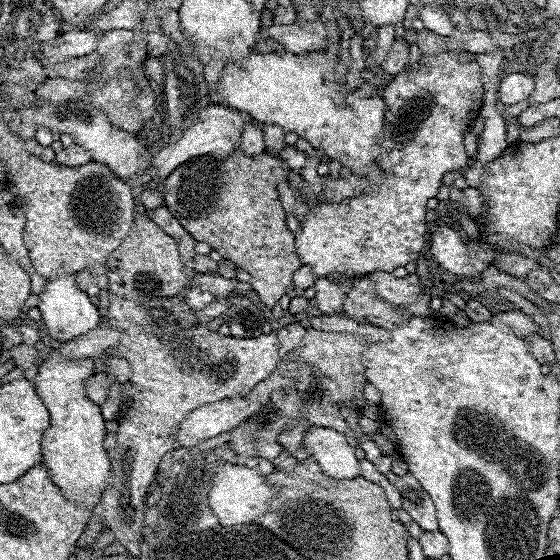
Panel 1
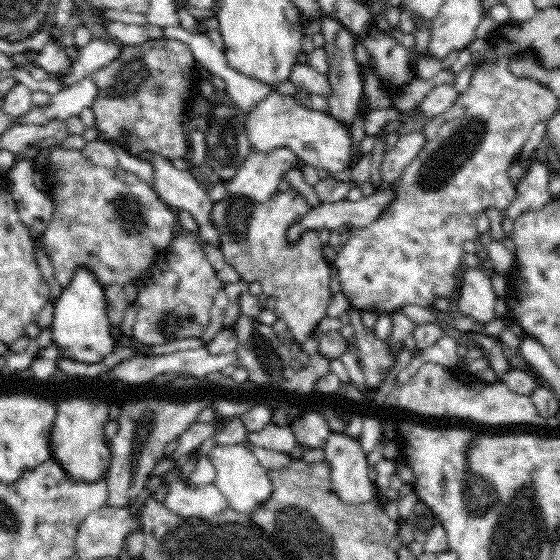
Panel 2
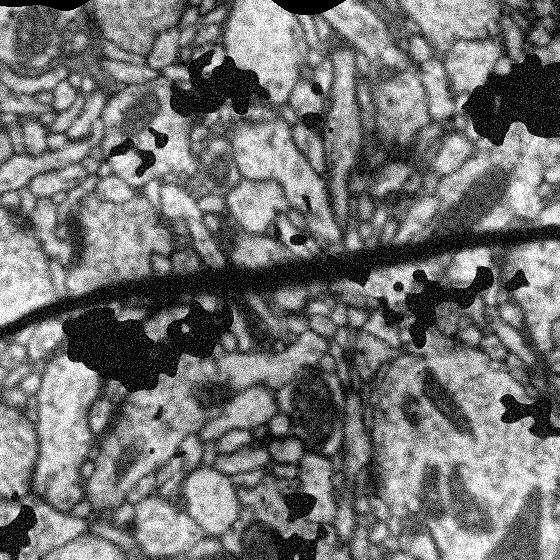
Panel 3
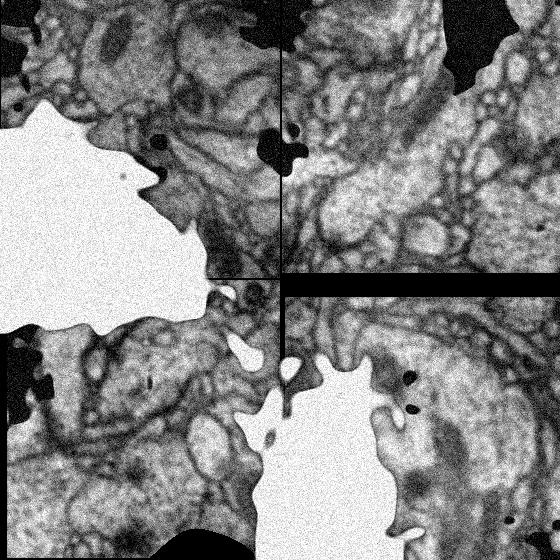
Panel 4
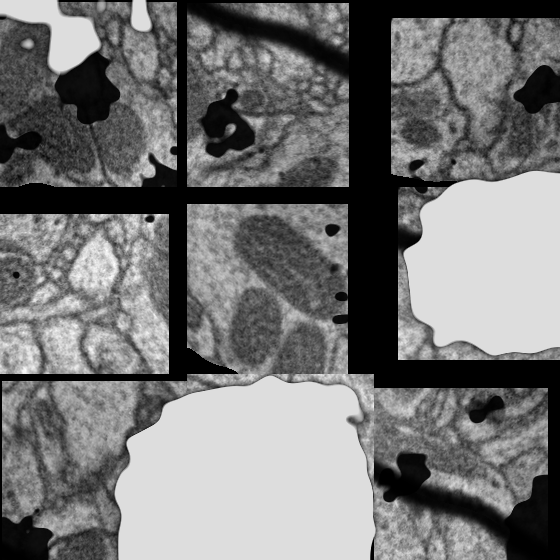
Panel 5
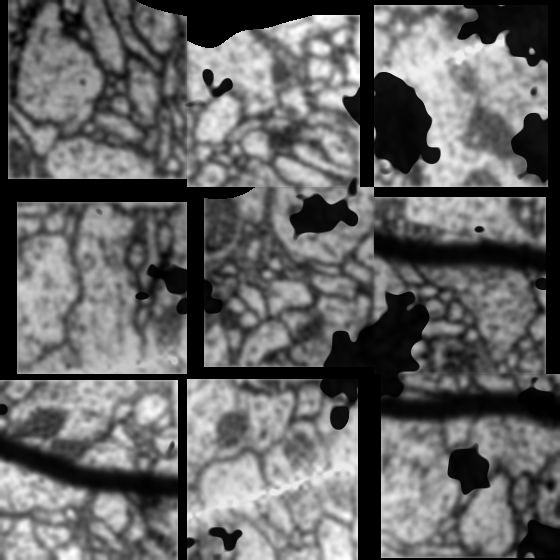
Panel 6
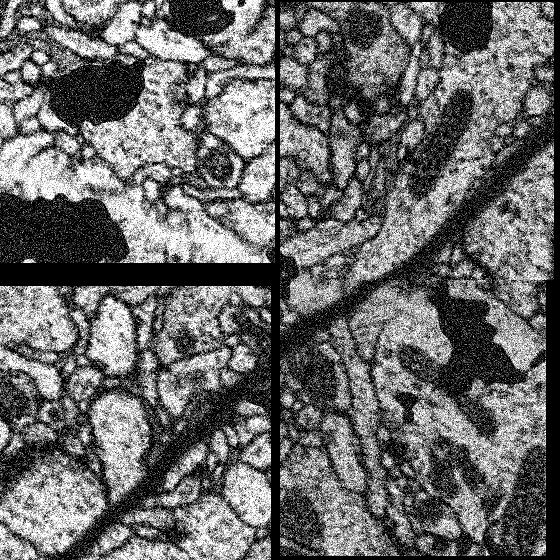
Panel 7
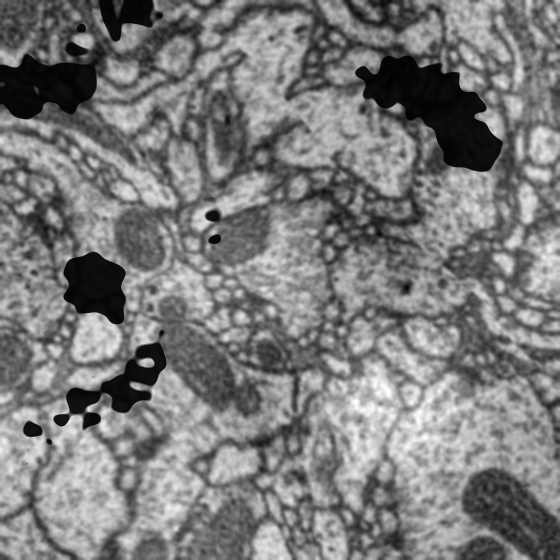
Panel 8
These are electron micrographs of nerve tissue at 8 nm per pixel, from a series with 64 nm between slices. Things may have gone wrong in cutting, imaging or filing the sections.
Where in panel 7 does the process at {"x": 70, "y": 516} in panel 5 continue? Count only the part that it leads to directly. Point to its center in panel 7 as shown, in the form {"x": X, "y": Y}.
{"x": 262, "y": 175}

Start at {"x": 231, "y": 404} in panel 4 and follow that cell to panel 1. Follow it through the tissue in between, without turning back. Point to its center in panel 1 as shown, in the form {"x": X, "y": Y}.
{"x": 271, "y": 451}

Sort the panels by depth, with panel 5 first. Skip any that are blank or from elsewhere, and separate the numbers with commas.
5, 8, 1, 6, 2, 3, 7, 4

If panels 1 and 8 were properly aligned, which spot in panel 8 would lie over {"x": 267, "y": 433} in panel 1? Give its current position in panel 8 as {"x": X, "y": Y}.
{"x": 288, "y": 495}

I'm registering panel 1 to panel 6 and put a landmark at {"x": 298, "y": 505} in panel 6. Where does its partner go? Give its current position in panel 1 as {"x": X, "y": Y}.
{"x": 283, "y": 428}

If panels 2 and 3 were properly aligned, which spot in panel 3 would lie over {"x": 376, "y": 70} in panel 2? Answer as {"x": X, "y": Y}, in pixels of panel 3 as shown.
{"x": 380, "y": 101}

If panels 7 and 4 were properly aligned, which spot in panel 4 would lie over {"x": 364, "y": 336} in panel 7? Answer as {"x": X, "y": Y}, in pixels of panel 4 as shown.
{"x": 344, "y": 345}

